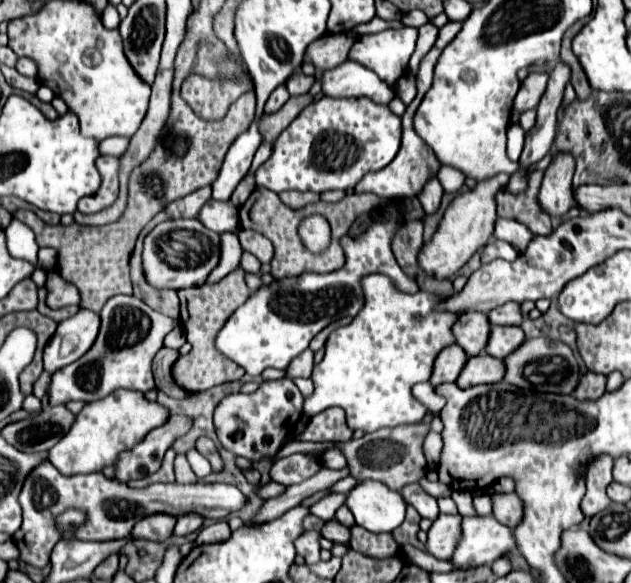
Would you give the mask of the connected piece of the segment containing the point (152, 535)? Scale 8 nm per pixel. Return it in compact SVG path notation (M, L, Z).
M154 513L152 517L142 517L134 529L132 535L136 539L152 539L152 541L162 541L172 535L176 525L176 517L168 517L168 513Z

